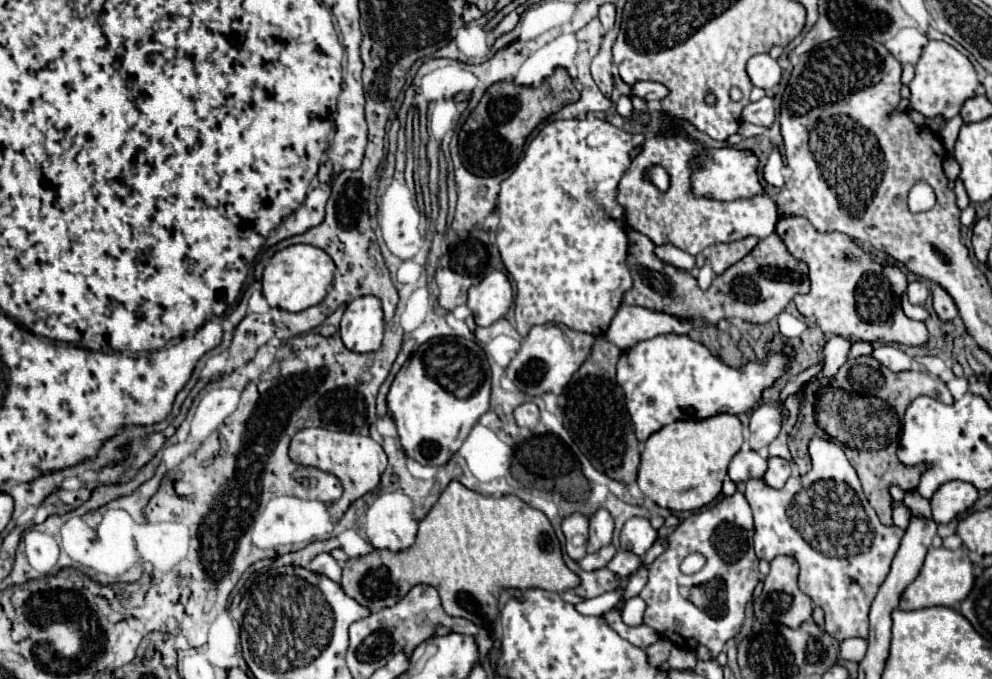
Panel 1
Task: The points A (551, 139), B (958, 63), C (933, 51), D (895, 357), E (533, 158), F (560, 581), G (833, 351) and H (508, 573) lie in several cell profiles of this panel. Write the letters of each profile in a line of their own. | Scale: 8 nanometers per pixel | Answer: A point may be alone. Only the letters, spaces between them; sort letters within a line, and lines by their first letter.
A E
B C
D
F H
G

